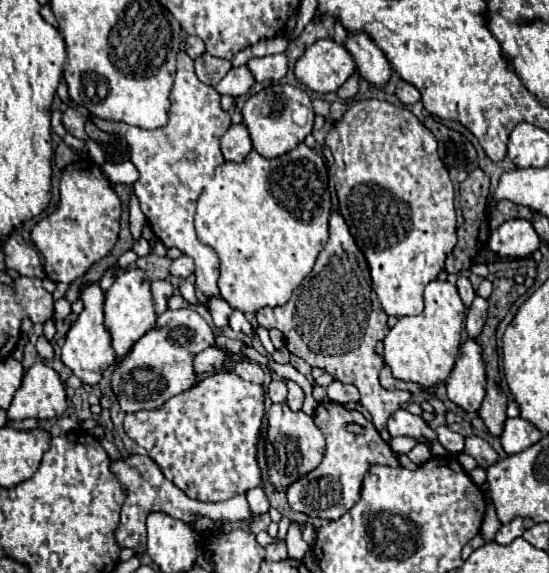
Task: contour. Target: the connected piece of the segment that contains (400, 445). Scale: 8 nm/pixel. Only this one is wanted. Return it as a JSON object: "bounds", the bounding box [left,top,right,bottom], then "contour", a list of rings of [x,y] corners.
{"bounds":[391,436,431,454],"contour":[[[403,436],[403,438],[393,438],[391,440],[391,448],[397,452],[397,454],[409,454],[409,450],[417,444],[425,444],[431,448],[431,442],[427,438],[409,438],[409,436]]]}

